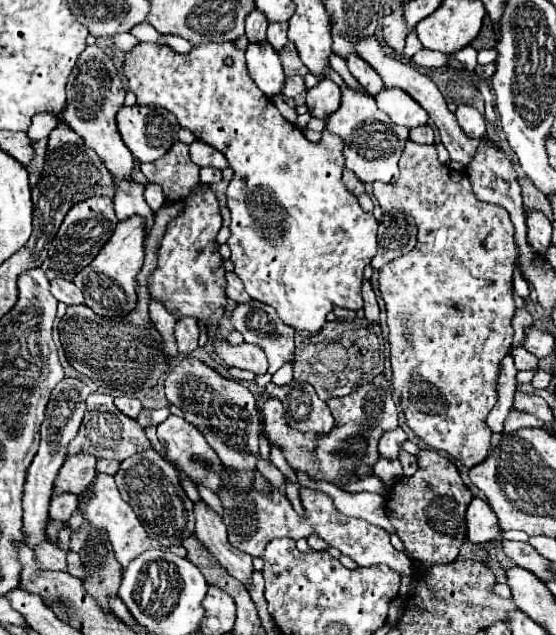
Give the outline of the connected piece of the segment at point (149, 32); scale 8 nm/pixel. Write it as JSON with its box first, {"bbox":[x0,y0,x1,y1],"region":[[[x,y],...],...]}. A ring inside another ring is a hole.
{"bbox":[131,24,167,46],"region":[[[141,24],[141,26],[135,26],[133,30],[131,30],[131,34],[135,36],[135,38],[139,38],[141,42],[153,42],[153,44],[161,44],[161,46],[167,46],[167,42],[163,40],[163,36],[151,26],[151,24]]]}

